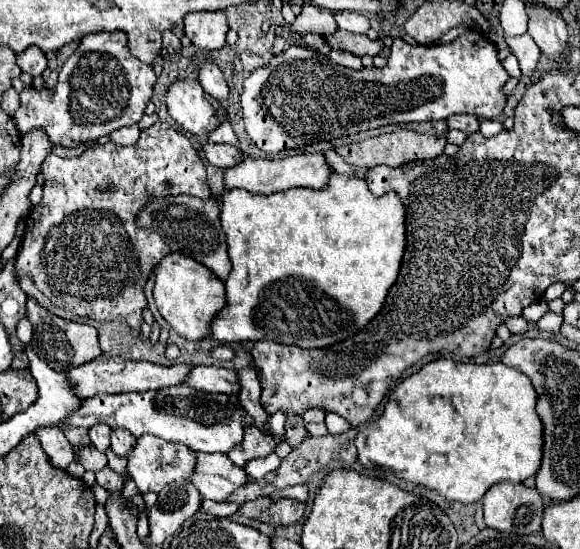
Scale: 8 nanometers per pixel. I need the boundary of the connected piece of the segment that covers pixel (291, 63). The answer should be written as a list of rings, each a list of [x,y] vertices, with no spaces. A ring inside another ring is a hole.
[[[470,29],[450,45],[413,46],[394,38],[386,67],[360,71],[340,67],[320,51],[290,45],[244,81],[240,97],[248,137],[262,151],[280,153],[392,123],[448,119],[456,113],[496,119],[506,103],[502,87],[508,79],[496,45]],[[358,83],[388,87],[358,87]]]

